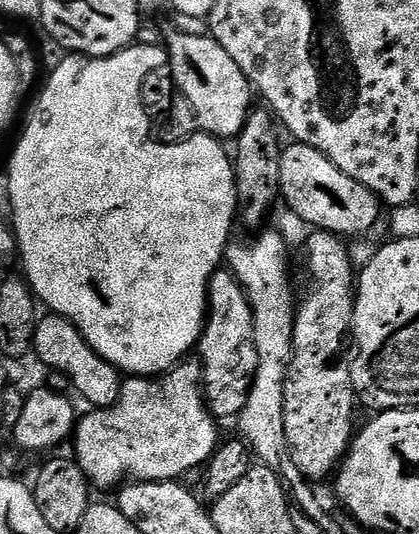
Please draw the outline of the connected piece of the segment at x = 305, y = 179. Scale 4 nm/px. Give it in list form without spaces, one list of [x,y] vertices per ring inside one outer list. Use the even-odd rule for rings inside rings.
[[[293,141],[280,155],[280,198],[312,230],[325,230],[345,240],[368,236],[380,222],[382,203],[366,184],[358,184],[342,172],[318,148]]]

